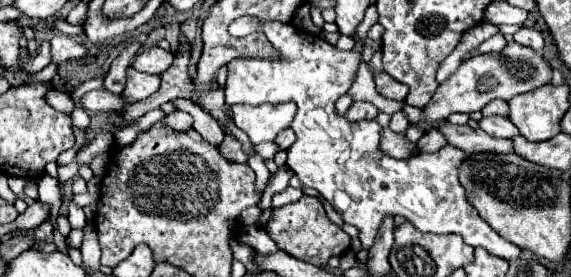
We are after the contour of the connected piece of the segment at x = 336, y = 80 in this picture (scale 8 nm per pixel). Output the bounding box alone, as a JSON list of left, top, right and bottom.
[225,17,525,259]

